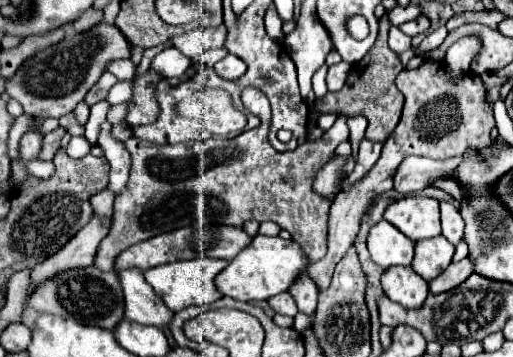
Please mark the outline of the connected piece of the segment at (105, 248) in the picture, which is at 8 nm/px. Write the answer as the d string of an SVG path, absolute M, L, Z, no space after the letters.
M342 113L336 115L334 125L332 125L332 127L330 127L330 129L328 129L318 141L306 141L302 147L298 147L298 149L294 149L294 151L282 151L282 153L276 151L276 149L268 143L270 115L260 115L260 117L262 117L262 119L260 119L260 125L258 125L256 129L252 129L252 131L244 131L244 133L240 133L238 137L232 137L232 139L222 139L222 137L218 137L218 139L190 141L190 143L178 143L178 145L152 145L152 143L146 143L146 141L142 141L142 139L134 139L134 137L130 137L130 139L126 141L126 149L128 149L130 155L132 155L130 183L126 185L126 191L124 191L122 195L118 195L116 201L114 201L114 223L112 223L112 227L110 227L110 233L102 239L102 243L100 243L100 247L98 247L94 267L100 269L100 271L112 271L112 265L114 265L114 259L118 257L118 253L122 253L124 249L128 249L130 245L140 243L140 241L146 241L146 239L150 239L150 237L154 237L154 235L158 235L158 233L166 233L166 231L172 231L172 229L188 227L188 225L192 225L192 223L196 223L196 221L202 221L202 219L206 219L206 217L208 217L208 219L212 217L212 223L230 225L230 227L242 227L246 221L258 221L258 223L274 221L274 223L278 223L282 229L286 229L286 231L292 235L294 241L300 243L300 247L306 251L310 263L322 259L322 255L326 253L326 243L328 243L328 213L330 213L330 203L332 203L332 201L330 201L328 197L318 195L318 193L314 191L314 179L316 179L318 171L320 171L326 163L330 163L330 161L334 159L334 149L336 149L342 141L348 141L350 131L348 131L348 125L346 125L346 115L342 115Z

